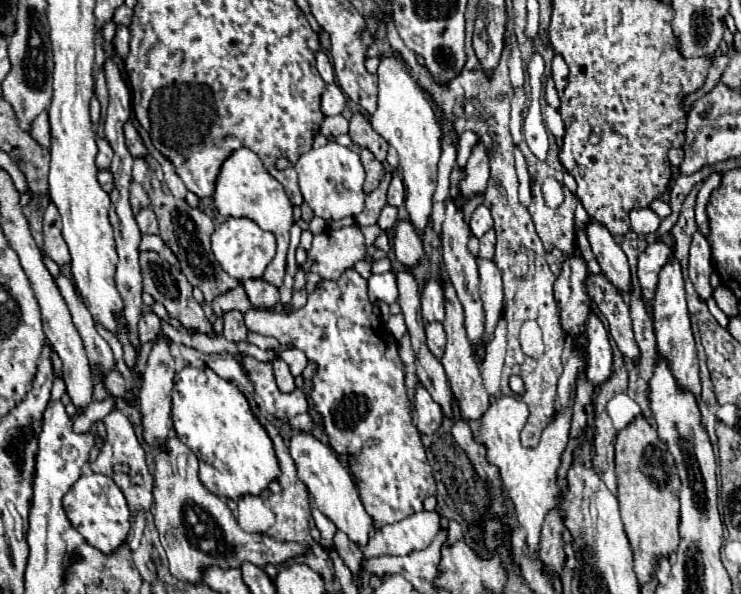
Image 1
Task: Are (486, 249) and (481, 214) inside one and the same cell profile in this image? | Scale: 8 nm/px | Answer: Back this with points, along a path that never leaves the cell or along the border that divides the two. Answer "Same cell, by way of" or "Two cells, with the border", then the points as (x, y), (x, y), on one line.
Two cells, with the border (479, 239), (486, 232), (488, 232), (488, 230), (493, 229)

